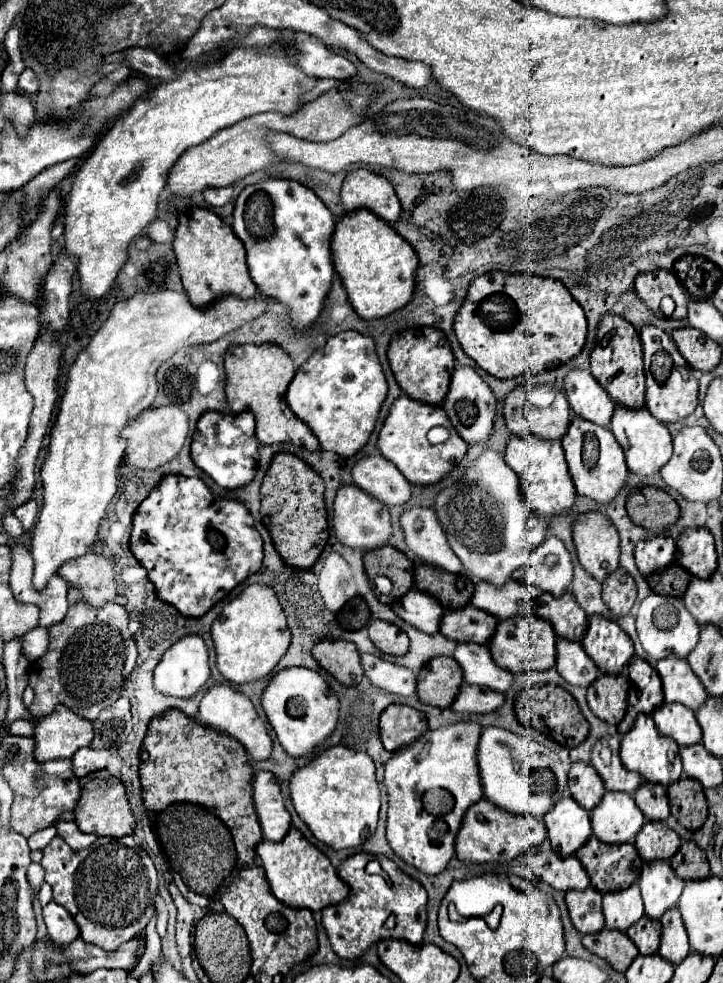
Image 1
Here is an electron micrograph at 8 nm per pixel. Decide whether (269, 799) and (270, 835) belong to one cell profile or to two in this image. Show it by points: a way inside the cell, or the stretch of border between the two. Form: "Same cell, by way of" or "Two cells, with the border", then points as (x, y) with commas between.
Same cell, by way of (263, 817)

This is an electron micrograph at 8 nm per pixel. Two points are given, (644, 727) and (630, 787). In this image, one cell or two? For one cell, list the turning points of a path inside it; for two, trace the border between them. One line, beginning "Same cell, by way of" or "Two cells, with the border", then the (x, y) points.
Two cells, with the border (621, 737), (619, 755), (623, 767), (627, 769), (628, 772), (635, 772), (638, 776), (641, 776), (643, 781)

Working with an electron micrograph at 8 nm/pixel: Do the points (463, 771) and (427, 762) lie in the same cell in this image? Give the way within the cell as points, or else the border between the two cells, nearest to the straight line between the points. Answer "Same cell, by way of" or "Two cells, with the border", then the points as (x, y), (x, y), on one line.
Same cell, by way of (445, 768)

